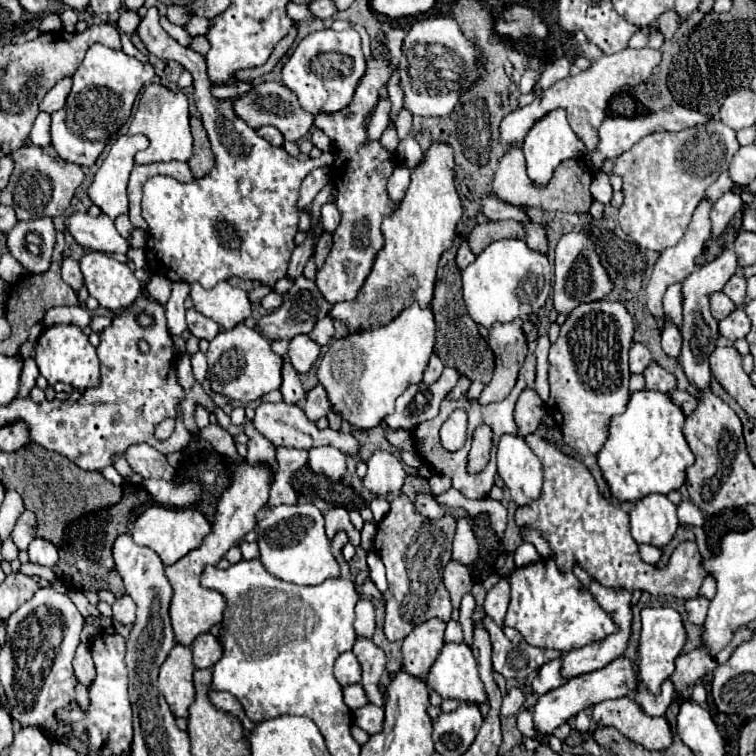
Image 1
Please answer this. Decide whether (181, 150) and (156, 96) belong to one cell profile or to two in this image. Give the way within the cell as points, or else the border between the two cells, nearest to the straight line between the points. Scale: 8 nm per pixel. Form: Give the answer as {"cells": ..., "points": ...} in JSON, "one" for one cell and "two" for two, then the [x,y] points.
{"cells":"one","points":[[158,125]]}

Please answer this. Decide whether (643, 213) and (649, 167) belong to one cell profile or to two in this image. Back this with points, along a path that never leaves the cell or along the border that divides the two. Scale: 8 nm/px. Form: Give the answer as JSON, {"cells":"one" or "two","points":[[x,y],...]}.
{"cells":"one","points":[[642,212]]}

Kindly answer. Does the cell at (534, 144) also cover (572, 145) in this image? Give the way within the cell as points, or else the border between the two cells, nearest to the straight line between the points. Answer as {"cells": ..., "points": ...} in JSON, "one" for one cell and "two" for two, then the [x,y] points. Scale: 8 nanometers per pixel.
{"cells":"one","points":[[553,148]]}

